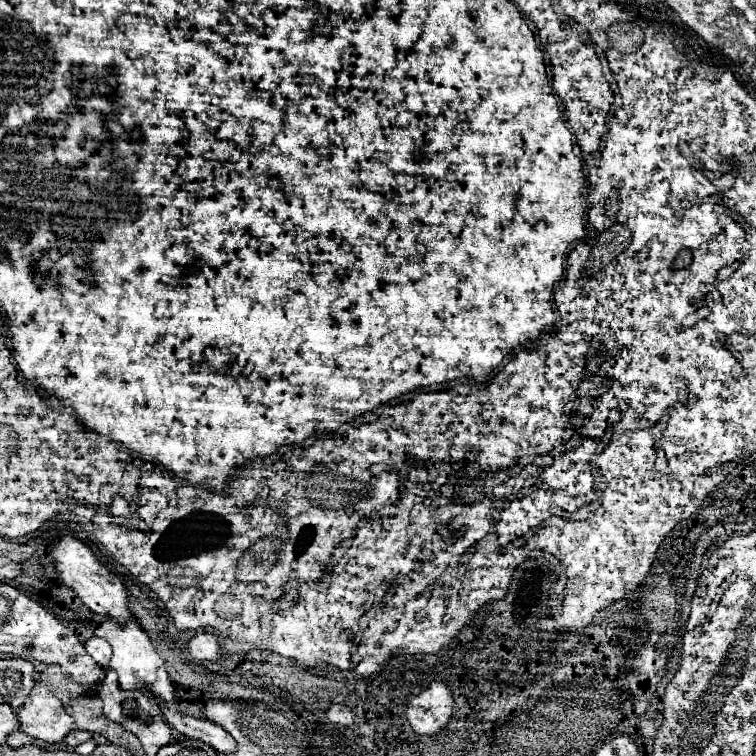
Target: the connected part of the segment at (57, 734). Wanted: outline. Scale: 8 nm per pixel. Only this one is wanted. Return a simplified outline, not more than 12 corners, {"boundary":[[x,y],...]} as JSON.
{"boundary":[[57,664],[39,676],[19,708],[21,730],[63,742],[75,728],[65,706],[91,688]]}

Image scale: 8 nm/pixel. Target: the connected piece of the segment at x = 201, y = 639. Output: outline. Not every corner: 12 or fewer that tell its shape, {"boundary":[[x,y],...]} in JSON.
{"boundary":[[197,632],[187,650],[197,660],[217,660],[217,636]]}

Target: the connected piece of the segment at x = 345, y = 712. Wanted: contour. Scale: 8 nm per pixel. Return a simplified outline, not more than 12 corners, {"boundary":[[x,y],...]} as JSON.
{"boundary":[[333,704],[327,718],[339,726],[353,724],[353,712],[345,704]]}

